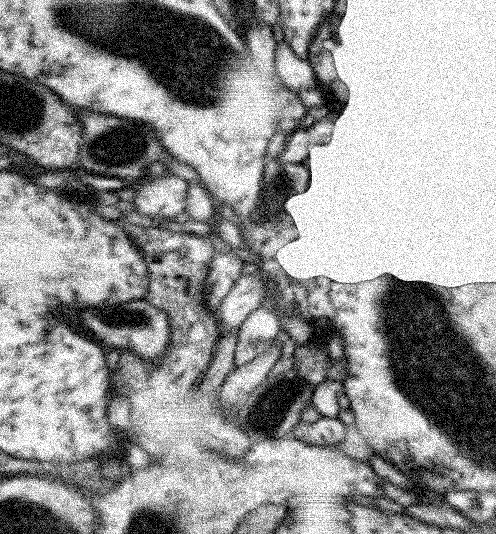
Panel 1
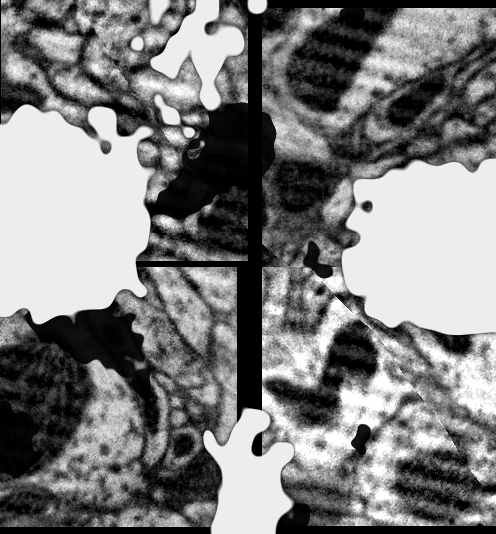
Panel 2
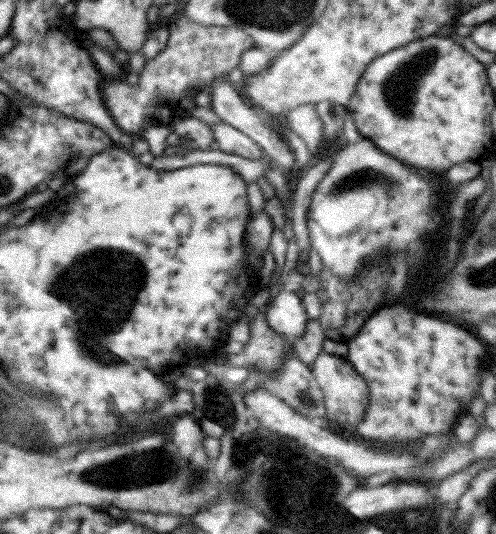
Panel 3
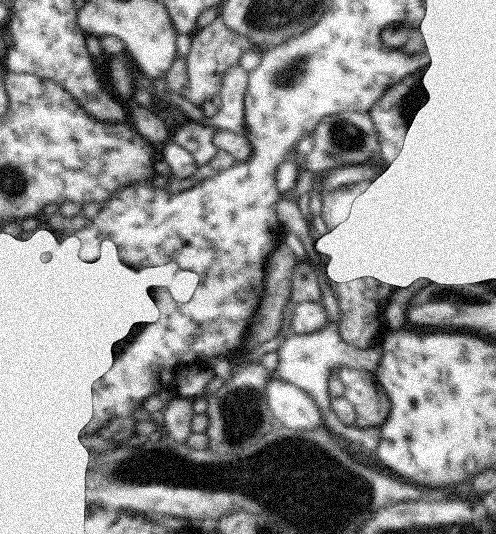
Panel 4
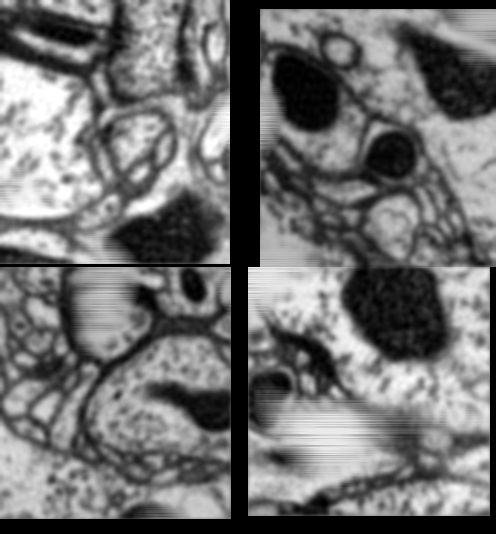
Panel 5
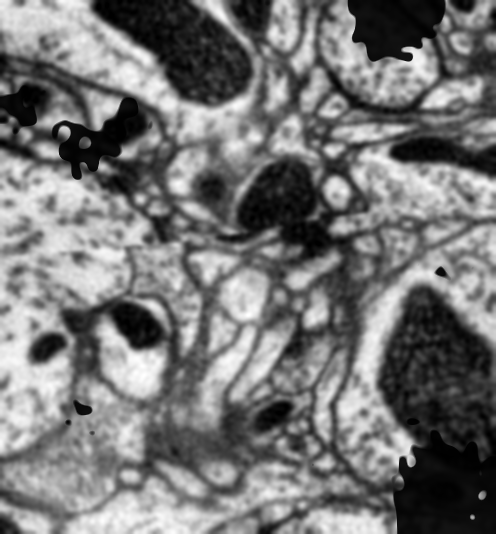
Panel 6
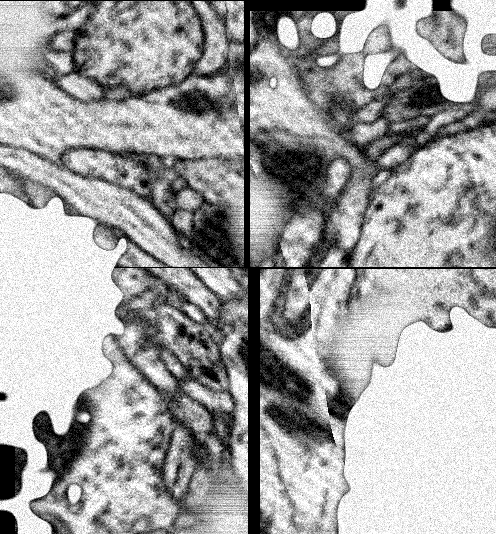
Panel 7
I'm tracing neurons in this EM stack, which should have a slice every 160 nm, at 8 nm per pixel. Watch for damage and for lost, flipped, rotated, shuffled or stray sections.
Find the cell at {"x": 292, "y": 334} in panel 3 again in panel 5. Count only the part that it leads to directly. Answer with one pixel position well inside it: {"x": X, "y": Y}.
{"x": 216, "y": 39}

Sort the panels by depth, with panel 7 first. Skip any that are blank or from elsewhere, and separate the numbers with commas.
7, 2, 6, 1, 5, 4, 3

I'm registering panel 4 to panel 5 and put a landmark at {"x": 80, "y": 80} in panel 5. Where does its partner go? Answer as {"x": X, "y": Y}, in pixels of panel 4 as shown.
{"x": 401, "y": 350}

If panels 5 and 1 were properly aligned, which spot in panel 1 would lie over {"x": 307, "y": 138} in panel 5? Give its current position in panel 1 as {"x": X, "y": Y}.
{"x": 33, "y": 143}

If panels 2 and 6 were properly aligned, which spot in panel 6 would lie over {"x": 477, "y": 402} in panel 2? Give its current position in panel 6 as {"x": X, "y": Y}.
{"x": 10, "y": 415}

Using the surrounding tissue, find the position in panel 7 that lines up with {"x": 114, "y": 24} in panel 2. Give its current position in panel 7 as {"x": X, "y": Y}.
{"x": 134, "y": 59}

